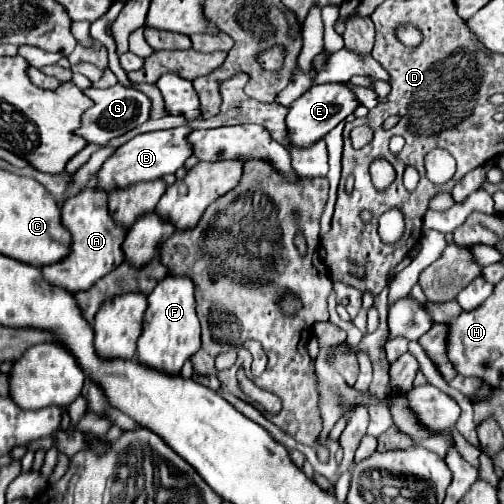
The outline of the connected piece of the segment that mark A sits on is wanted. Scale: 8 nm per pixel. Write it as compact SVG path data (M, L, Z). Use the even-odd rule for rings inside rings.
M91 188L73 198L67 198L67 202L61 206L61 214L63 226L71 232L71 256L67 256L67 260L59 260L59 264L49 264L47 268L41 268L41 272L49 284L55 284L75 294L91 288L101 276L109 274L123 262L121 244L127 228L111 220L107 212L107 194L95 192Z

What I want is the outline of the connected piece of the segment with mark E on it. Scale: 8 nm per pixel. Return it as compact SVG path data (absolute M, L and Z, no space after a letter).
M321 84L309 88L301 98L297 98L287 114L287 142L291 146L311 146L315 140L323 140L339 122L343 122L357 108L357 98L345 84Z

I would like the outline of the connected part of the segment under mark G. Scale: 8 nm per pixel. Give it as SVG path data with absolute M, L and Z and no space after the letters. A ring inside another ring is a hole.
M115 84L111 88L105 88L105 90L97 90L97 88L89 88L85 90L85 94L95 102L93 108L85 110L83 112L83 118L81 118L81 128L79 128L79 134L91 144L107 144L111 138L115 136L121 136L129 130L133 130L135 126L147 122L149 118L149 110L151 110L151 100L135 90L135 88L127 88L127 86L121 86L121 84Z

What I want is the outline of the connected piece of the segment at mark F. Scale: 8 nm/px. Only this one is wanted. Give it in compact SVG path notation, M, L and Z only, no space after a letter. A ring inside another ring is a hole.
M167 276L155 286L151 296L147 296L147 302L149 306L143 318L143 332L137 340L137 362L175 376L181 372L181 366L201 348L201 326L195 314L193 282L187 276Z

